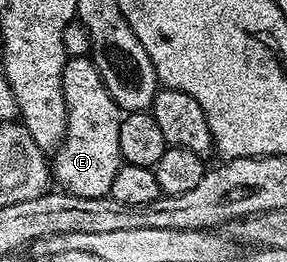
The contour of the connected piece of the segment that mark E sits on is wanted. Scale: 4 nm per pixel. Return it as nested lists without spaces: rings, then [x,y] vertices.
[[[92,57],[69,58],[61,73],[66,102],[66,132],[51,158],[56,185],[75,196],[108,195],[115,172],[123,165],[119,152],[119,124],[123,111],[107,92]]]

